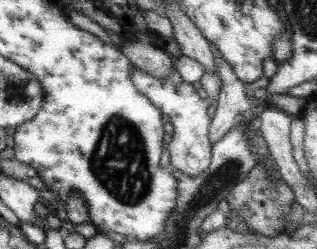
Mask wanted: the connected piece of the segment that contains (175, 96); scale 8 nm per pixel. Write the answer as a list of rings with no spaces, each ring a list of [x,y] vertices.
[[[134,67],[131,71],[130,79],[134,82],[135,88],[140,94],[147,97],[161,114],[170,118],[172,126],[172,137],[168,145],[165,146],[164,163],[169,170],[179,171],[184,175],[194,177],[201,171],[206,171],[210,163],[211,143],[209,142],[208,129],[211,123],[208,117],[208,100],[198,96],[192,84],[183,82],[179,74],[173,68],[171,74],[166,79],[156,79]]]

